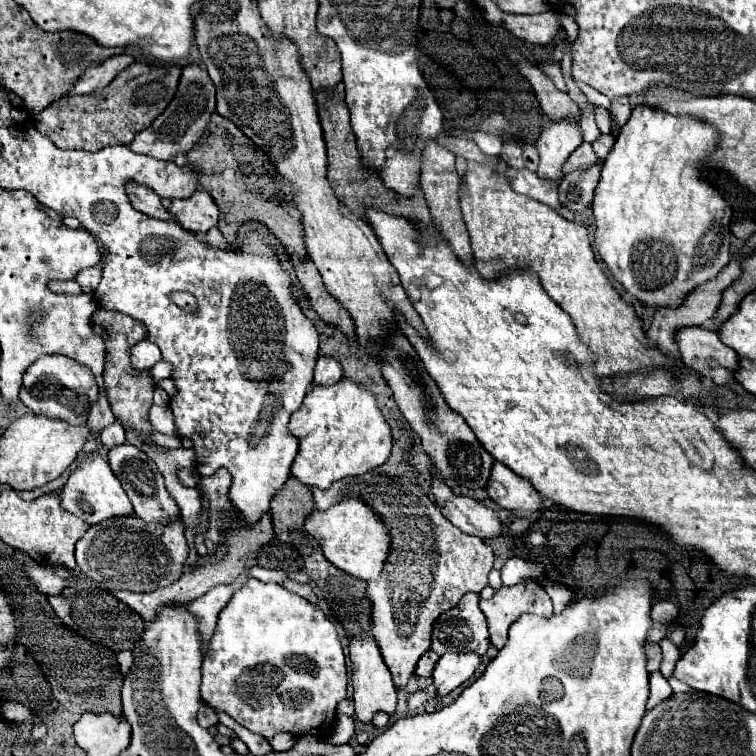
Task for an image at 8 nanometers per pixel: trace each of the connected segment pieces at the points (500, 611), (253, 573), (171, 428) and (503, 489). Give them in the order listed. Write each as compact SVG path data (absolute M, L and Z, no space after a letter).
M526 580L512 588L500 588L490 600L480 600L480 610L488 618L490 642L500 650L506 644L506 634L512 622L526 612L544 618L552 616L552 600L538 582Z
M256 564L250 566L248 576L250 576L250 578L256 578L256 580L260 580L260 582L278 582L278 584L288 578L286 572L282 572L282 570L268 570L268 568L260 568L260 566L256 566Z
M152 406L150 408L150 422L152 426L162 432L162 434L168 434L168 436L180 436L176 426L174 426L174 416L172 416L172 410L170 408L158 408L158 406Z
M494 462L492 466L486 492L500 508L506 508L516 518L528 518L534 512L546 510L540 492L526 478L514 474L500 462Z

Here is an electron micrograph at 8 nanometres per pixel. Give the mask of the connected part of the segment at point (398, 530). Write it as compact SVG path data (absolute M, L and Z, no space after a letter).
M368 472L356 478L344 478L336 482L330 490L318 490L312 488L312 498L318 510L328 510L342 498L360 498L364 500L370 508L378 512L378 516L390 526L392 534L392 554L388 556L388 562L384 564L382 576L378 580L368 582L368 594L372 600L372 634L376 638L376 644L380 648L380 654L384 658L384 664L388 666L396 690L402 690L410 676L414 674L416 662L420 656L430 648L430 636L432 636L432 624L434 620L452 610L460 598L468 592L480 594L482 588L488 584L488 574L492 570L494 554L492 548L486 546L480 538L464 534L456 526L452 526L438 510L438 506L410 480L404 478L390 478L390 476L380 476L376 472Z

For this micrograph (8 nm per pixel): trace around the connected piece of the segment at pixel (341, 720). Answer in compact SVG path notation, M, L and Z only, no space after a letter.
M340 714L334 726L334 744L346 744L354 736L354 718Z

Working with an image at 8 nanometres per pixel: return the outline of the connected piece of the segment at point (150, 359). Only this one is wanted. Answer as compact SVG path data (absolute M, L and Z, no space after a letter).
M144 340L132 350L132 364L138 368L152 368L160 360L160 350L156 344Z

